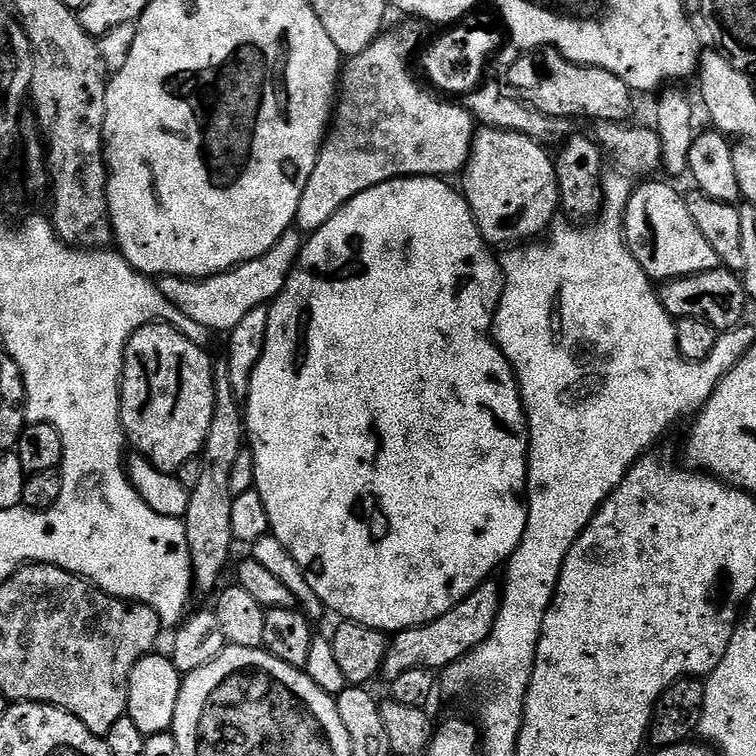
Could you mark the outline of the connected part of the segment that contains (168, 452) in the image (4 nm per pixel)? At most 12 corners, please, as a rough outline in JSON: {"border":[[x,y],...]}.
{"border":[[171,324],[124,351],[124,439],[176,473],[204,451],[214,360]]}

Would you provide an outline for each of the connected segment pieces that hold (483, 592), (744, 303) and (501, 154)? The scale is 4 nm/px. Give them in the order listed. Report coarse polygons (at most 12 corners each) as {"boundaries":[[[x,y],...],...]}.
{"boundaries":[[[485,580],[450,614],[395,633],[380,676],[443,670],[494,630],[501,585]],[[723,266],[659,289],[676,320],[741,327],[743,279]],[[481,127],[462,191],[489,244],[543,237],[561,205],[537,140]]]}

